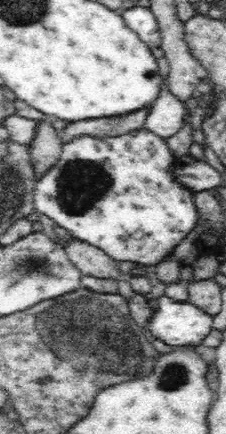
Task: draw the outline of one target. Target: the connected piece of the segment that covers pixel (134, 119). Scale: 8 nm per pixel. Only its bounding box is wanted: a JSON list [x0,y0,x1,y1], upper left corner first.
[59,108,149,144]

